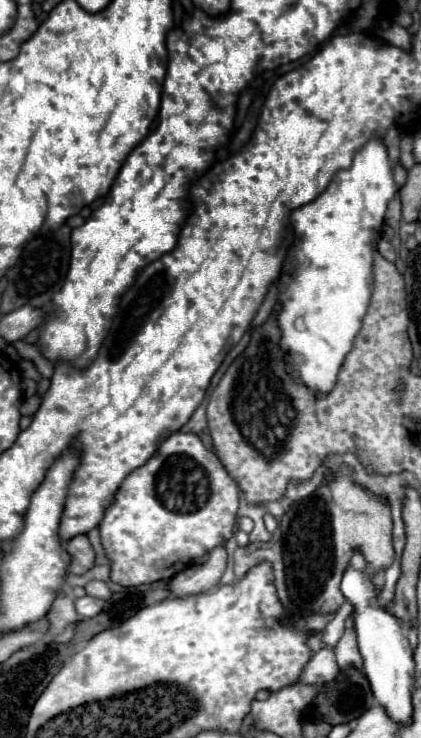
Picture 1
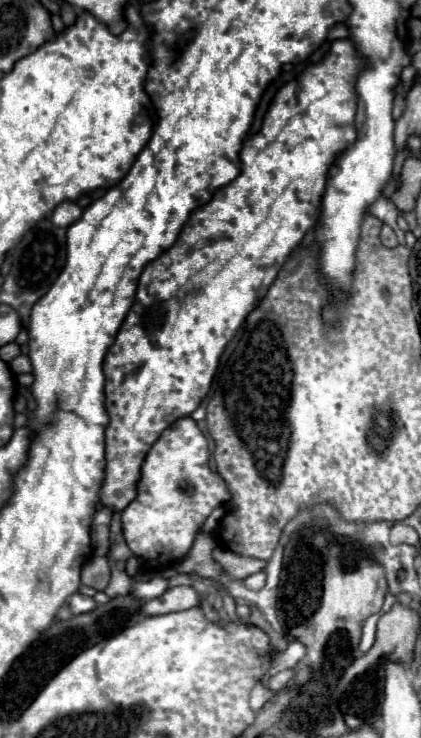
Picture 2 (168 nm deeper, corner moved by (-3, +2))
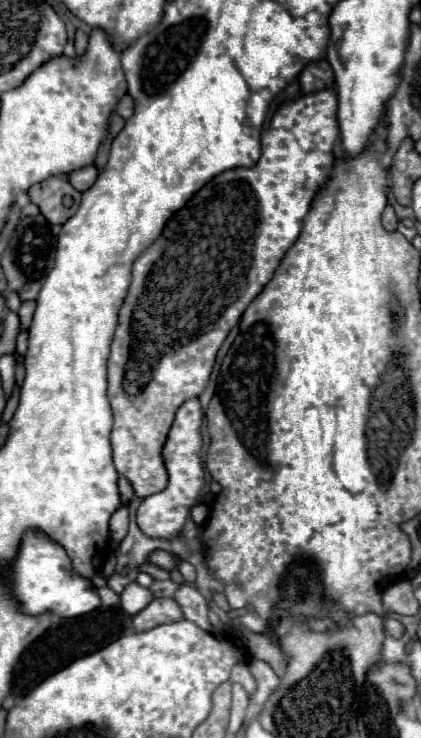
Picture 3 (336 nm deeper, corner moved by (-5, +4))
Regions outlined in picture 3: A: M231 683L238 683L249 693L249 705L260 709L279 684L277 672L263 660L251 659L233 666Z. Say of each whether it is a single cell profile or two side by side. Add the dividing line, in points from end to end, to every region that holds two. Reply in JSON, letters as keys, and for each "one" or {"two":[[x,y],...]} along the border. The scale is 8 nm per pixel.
{"A":{"two":[[246,663],[247,670],[255,681],[254,688],[249,693]]}}

